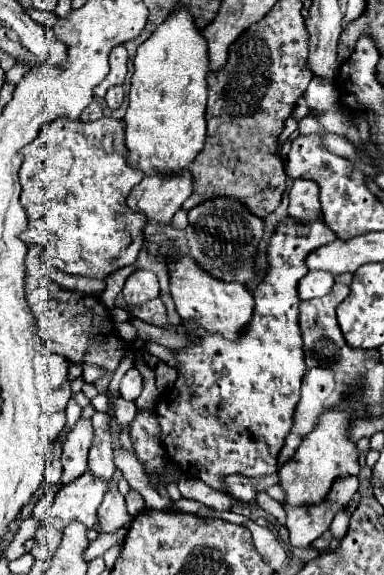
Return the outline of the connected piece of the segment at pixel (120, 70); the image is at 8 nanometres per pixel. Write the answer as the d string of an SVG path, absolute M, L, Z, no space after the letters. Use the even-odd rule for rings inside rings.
M116 45L110 53L110 73L104 77L102 83L98 83L94 87L94 95L104 97L108 87L122 85L126 79L126 71L128 71L128 53L126 53L124 45Z

